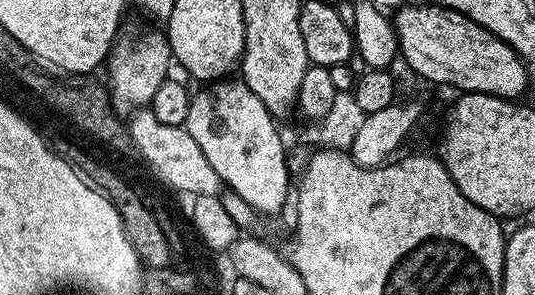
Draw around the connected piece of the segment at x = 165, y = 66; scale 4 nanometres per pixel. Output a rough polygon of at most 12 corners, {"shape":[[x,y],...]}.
{"shape":[[121,34],[107,60],[117,112],[149,106],[174,67],[167,34]]}

